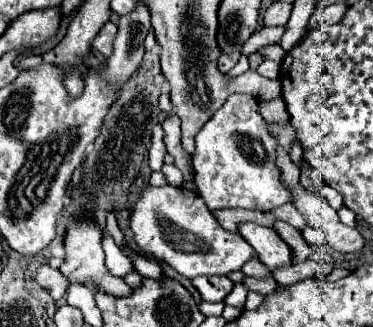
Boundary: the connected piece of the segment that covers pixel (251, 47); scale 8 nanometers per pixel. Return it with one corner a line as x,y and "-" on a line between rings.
264,27
264,29
258,29
242,47
242,53
244,55
252,55
258,47
262,45
270,45
270,43
280,43
282,35
286,33
286,27

